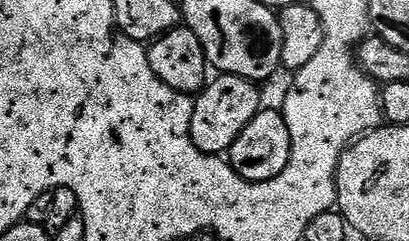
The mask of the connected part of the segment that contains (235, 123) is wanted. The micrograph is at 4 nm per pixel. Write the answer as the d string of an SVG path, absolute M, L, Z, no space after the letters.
M218 74L217 80L210 82L205 90L196 96L191 117L191 137L195 145L208 155L224 156L229 146L251 125L251 121L262 111L261 90L252 79L238 75Z

